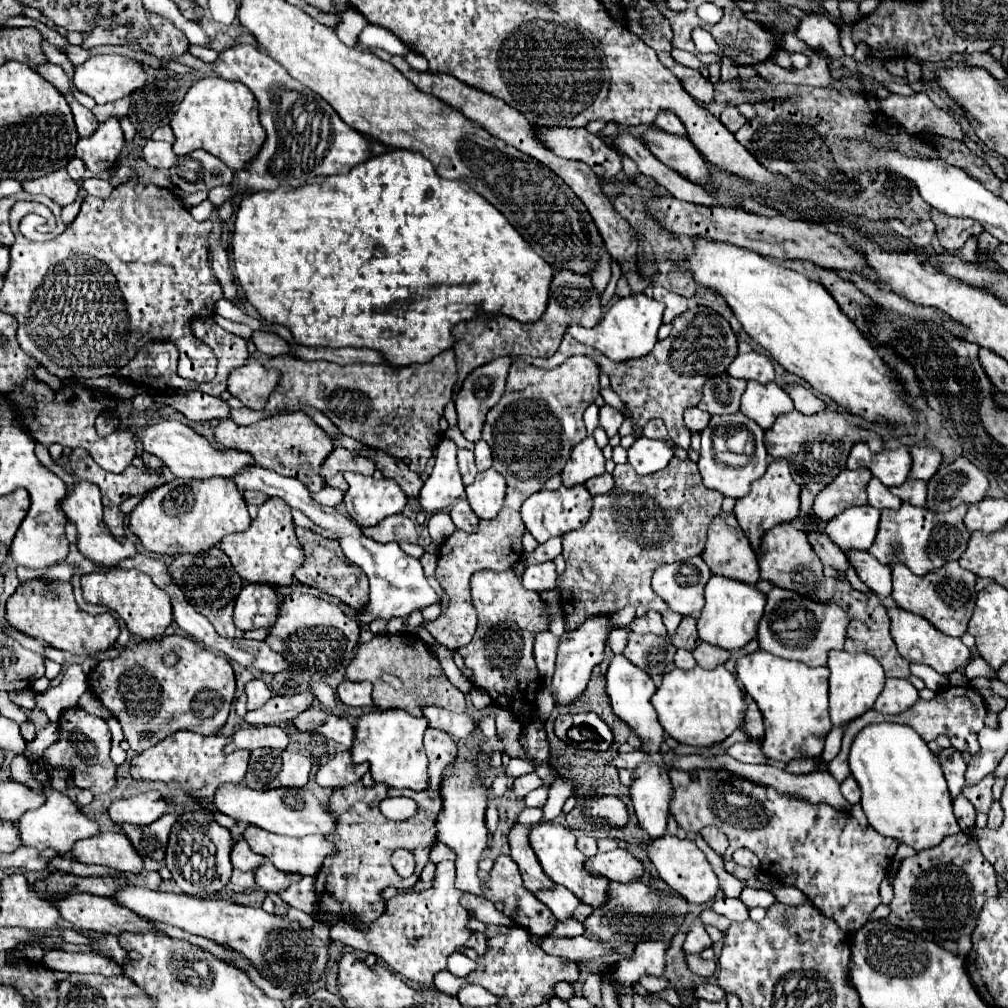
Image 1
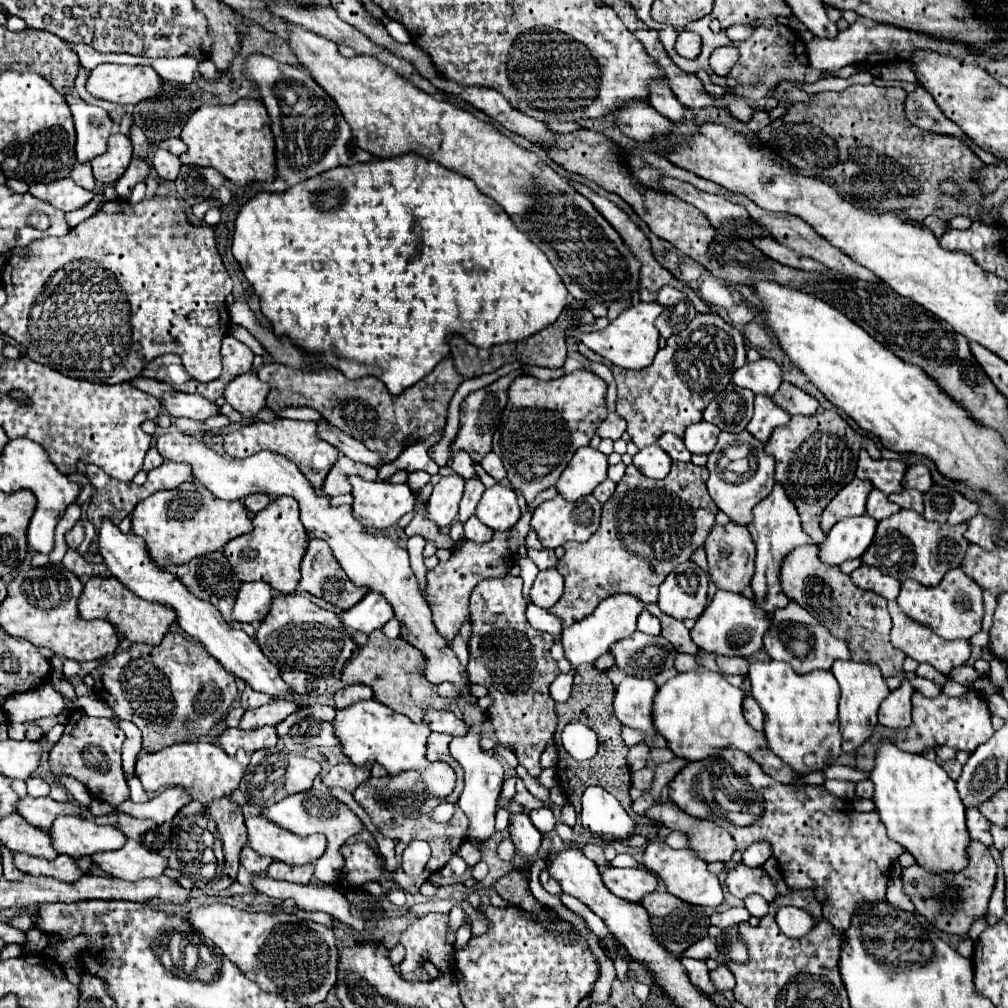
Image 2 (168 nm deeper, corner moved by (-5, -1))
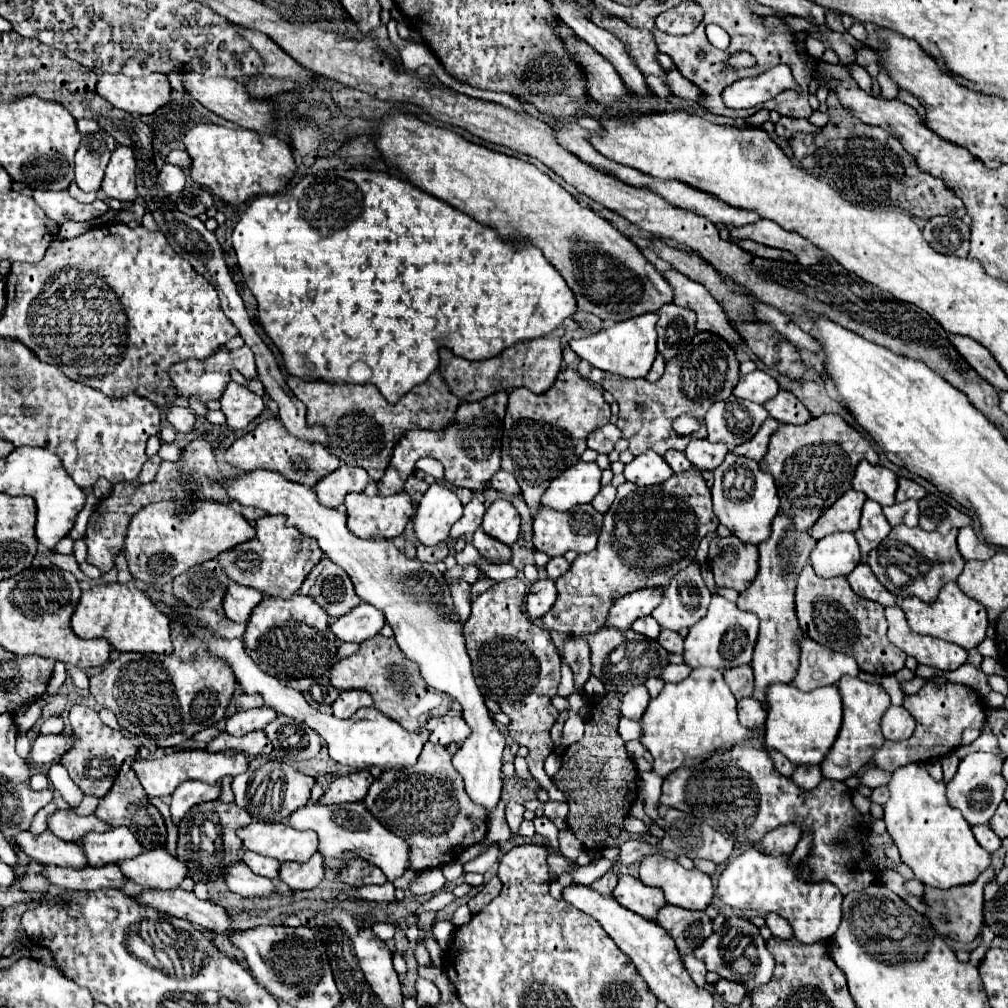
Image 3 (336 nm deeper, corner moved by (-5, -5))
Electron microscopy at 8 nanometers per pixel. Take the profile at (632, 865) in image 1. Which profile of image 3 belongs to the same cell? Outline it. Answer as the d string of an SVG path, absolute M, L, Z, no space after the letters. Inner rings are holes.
M633 876L619 878L613 898L627 910L631 910L647 920L653 920L653 922L657 920L657 912L667 904L663 898L663 892L659 888L645 886L641 880L637 880Z

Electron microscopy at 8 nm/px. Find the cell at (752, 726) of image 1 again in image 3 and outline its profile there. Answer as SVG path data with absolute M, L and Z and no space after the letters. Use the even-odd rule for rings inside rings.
M753 698L739 700L737 702L737 712L739 712L739 722L745 728L755 728L755 726L763 724L765 718L767 718L765 708L757 700L753 700Z

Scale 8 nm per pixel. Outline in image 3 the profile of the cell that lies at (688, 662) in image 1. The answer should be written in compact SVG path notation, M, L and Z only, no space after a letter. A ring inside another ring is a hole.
M667 664L659 678L661 678L663 682L681 682L681 680L685 680L689 674L691 674L691 668L685 666L685 664L679 664L679 666Z

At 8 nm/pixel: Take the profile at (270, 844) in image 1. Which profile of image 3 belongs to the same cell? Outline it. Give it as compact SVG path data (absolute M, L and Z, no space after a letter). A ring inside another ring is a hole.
M251 822L237 830L243 846L261 856L277 858L279 862L307 862L317 852L317 834L299 832L289 824Z

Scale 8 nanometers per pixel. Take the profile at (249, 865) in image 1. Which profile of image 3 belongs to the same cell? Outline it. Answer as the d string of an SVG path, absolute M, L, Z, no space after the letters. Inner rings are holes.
M245 852L243 854L243 862L255 872L255 874L261 874L261 876L267 876L267 878L277 878L279 874L279 866L281 862L275 860L275 858L267 858L267 856L259 856L255 852Z

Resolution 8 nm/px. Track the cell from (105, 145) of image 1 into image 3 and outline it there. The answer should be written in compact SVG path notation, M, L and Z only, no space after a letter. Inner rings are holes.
M117 146L113 152L109 166L105 170L105 178L101 190L109 198L117 198L121 202L135 202L137 188L135 188L135 156L131 148Z

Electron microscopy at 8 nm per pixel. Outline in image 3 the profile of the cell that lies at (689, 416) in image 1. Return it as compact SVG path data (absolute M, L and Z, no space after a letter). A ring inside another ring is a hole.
M697 438L691 440L685 450L687 460L699 470L715 470L725 460L725 454L727 454L727 446L713 444L709 440L697 440Z

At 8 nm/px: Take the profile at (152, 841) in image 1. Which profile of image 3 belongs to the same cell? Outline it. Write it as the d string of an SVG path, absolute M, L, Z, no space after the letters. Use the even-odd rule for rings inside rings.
M131 758L123 762L119 774L117 774L117 782L113 782L113 790L109 790L109 794L105 794L105 798L99 800L99 806L95 810L95 816L105 820L109 826L117 828L117 826L127 826L129 830L133 830L135 838L149 850L149 848L163 848L165 840L167 840L167 828L163 822L163 816L159 814L159 810L149 802L149 796L145 794L143 786L139 784L135 772L131 770Z

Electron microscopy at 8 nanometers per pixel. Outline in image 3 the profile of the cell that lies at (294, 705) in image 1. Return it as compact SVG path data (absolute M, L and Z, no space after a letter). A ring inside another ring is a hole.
M257 708L237 712L227 720L227 732L233 736L245 736L253 730L263 730L271 720L275 720L277 712L271 708Z

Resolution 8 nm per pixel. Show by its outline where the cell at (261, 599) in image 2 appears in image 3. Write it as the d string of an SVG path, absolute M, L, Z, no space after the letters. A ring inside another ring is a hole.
M231 582L227 592L225 592L225 598L223 598L223 610L225 610L225 616L233 622L239 622L239 624L245 624L253 612L253 608L263 600L263 594L257 592L255 588L247 588L247 586L241 586L241 584L235 584Z

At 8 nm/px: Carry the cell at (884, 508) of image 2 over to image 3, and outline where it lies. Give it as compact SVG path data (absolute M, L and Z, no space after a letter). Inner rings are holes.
M867 500L861 514L861 526L855 532L855 538L861 548L861 560L865 562L867 554L889 534L891 526L881 512L881 506L873 500Z

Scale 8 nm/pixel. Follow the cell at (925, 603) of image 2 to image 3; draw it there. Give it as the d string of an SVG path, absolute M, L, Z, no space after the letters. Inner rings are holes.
M949 582L941 588L937 600L933 604L925 604L919 598L905 598L901 604L901 610L907 616L909 626L917 632L917 634L927 634L927 636L935 636L953 644L959 644L965 650L971 650L975 646L979 646L985 640L985 632L987 632L987 612L985 606L979 604L977 600L965 596L957 582Z

